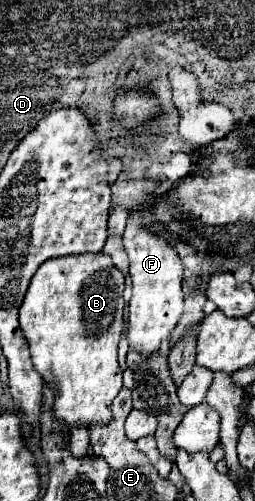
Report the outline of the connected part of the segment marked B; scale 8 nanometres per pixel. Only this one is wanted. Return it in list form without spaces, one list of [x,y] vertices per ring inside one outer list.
[[[76,254],[46,260],[32,276],[30,288],[20,308],[20,326],[30,344],[34,368],[42,374],[42,378],[60,388],[60,394],[54,402],[54,414],[62,418],[68,428],[74,424],[88,426],[90,422],[108,422],[110,404],[122,388],[118,342],[122,336],[124,274],[112,264],[108,254],[98,254]]]

